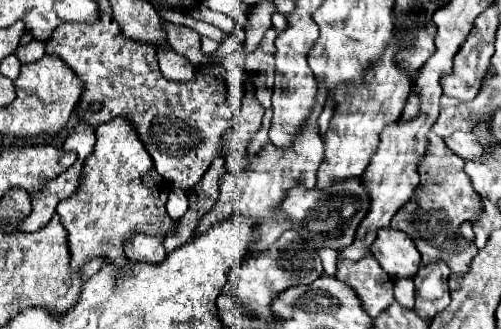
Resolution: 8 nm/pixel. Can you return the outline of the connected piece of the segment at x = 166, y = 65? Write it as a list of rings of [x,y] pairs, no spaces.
[[[164,47],[157,52],[161,73],[169,81],[191,81],[195,77],[195,67],[183,55],[175,53],[170,47]]]

